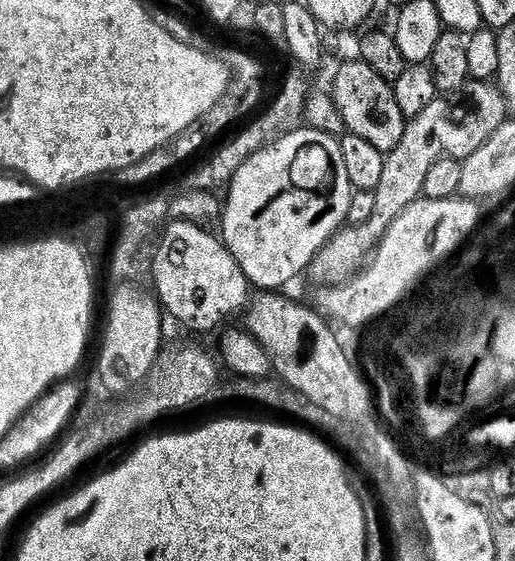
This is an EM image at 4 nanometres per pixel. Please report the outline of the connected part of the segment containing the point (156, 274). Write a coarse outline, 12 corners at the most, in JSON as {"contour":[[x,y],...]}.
{"contour":[[171,220],[149,264],[162,309],[218,331],[251,302],[224,241]]}

